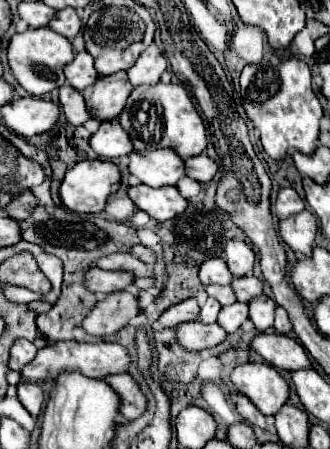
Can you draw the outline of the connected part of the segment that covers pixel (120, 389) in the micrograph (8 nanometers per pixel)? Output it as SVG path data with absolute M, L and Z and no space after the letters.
M118 373L118 375L108 375L106 381L110 387L114 387L114 391L120 397L120 413L130 421L140 417L146 411L146 397L142 395L140 387L136 385L136 381L128 375L128 373Z

